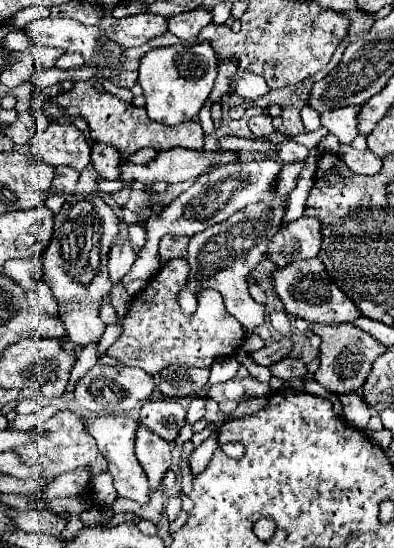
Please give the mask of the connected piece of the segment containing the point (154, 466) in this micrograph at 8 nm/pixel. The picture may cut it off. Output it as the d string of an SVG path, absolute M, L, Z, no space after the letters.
M140 425L136 429L136 457L148 475L152 491L158 489L164 473L172 463L172 445Z

